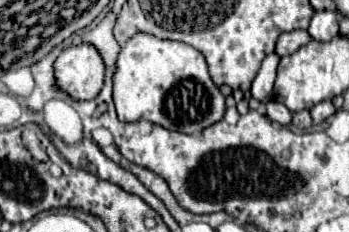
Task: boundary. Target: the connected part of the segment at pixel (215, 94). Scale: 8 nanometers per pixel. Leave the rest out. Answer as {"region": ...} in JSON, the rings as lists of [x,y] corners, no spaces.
{"region":[[[148,33],[134,35],[118,53],[114,105],[120,121],[146,119],[170,131],[200,133],[224,117],[224,95],[208,75],[204,55],[180,41],[162,41]]]}

